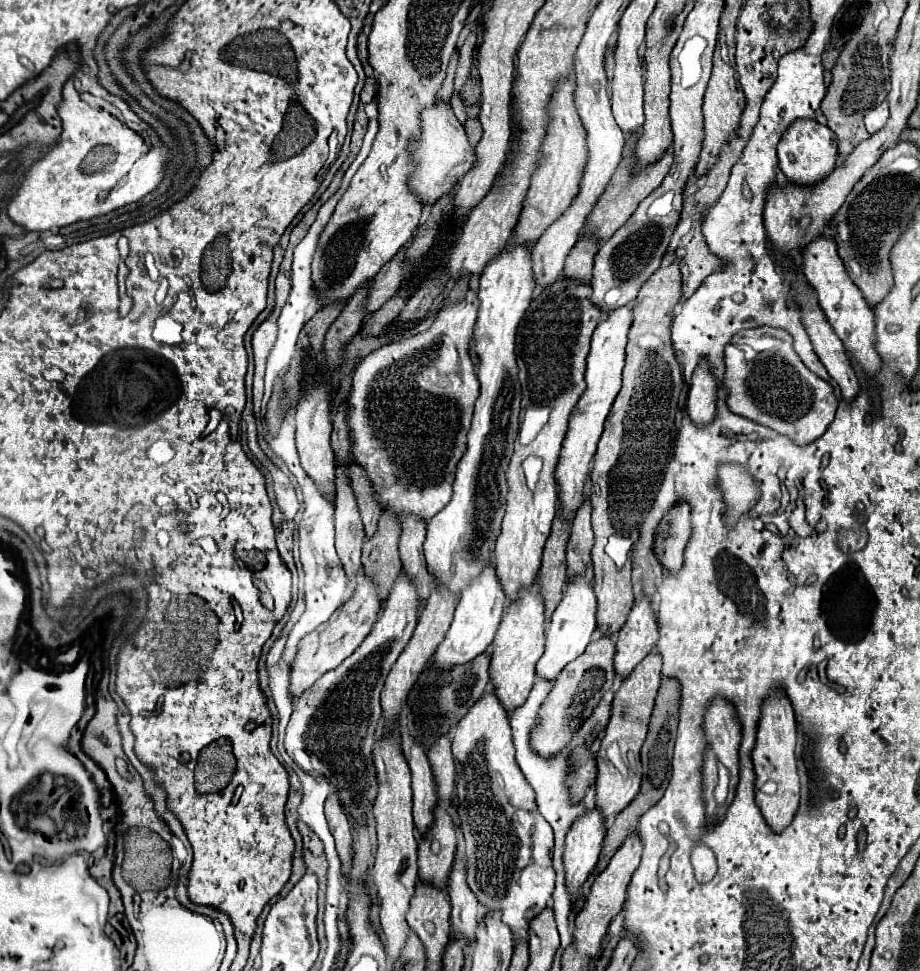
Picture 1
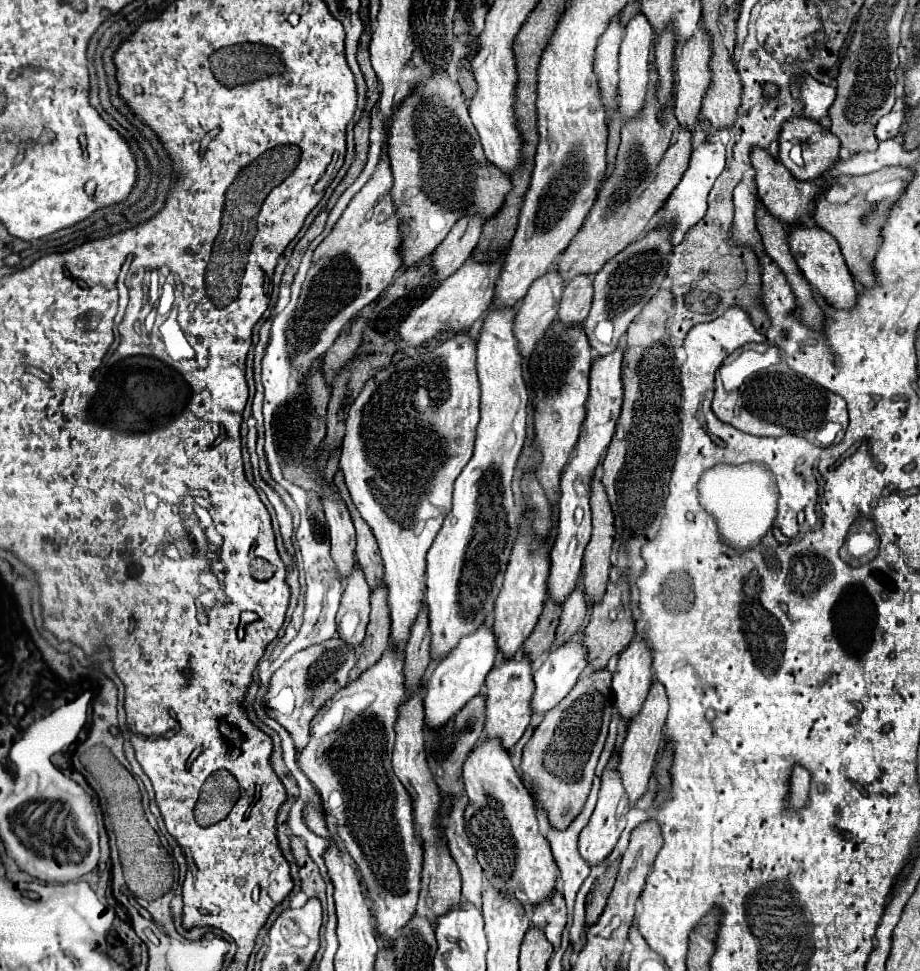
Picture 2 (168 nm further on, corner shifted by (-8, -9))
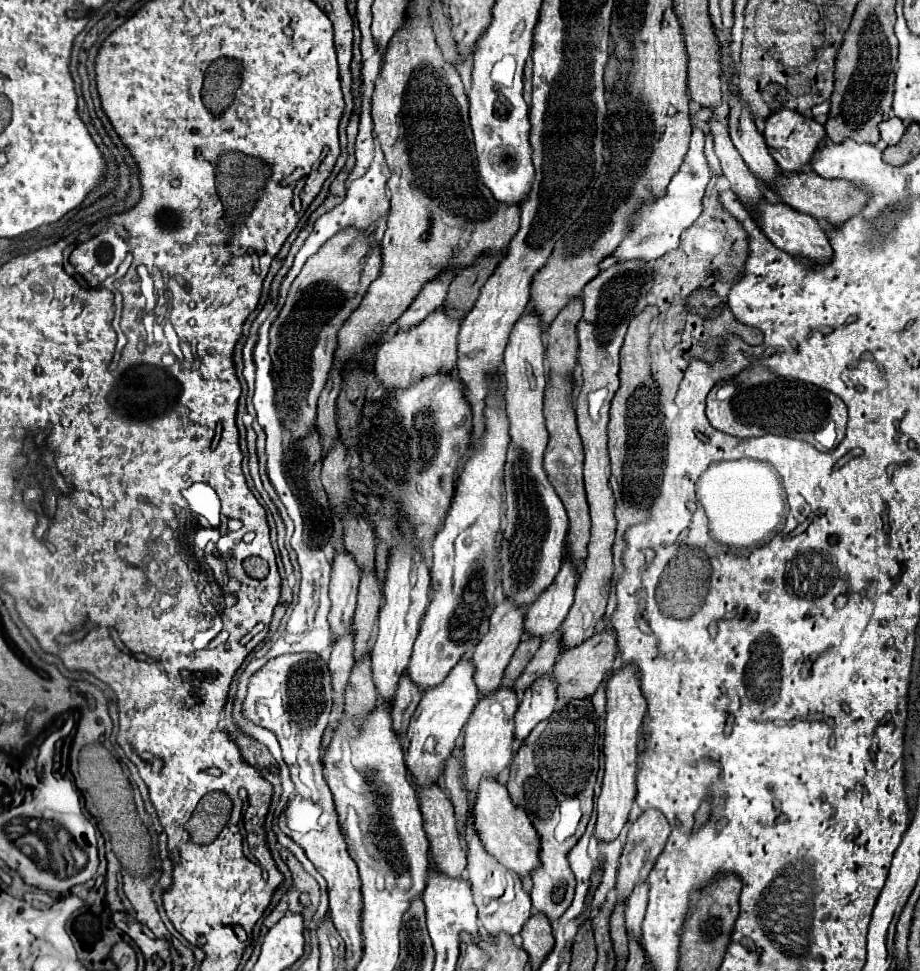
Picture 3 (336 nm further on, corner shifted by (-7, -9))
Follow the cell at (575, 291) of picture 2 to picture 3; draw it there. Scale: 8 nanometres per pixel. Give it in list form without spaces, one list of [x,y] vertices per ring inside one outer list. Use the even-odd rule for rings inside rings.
[[[578,296],[570,298],[570,302],[562,308],[560,316],[556,316],[548,326],[548,360],[550,360],[550,380],[546,386],[546,400],[544,400],[544,416],[546,416],[546,428],[550,434],[550,442],[544,454],[544,470],[550,478],[550,484],[554,486],[556,494],[564,502],[564,508],[570,518],[570,530],[568,530],[568,542],[566,548],[578,566],[582,568],[582,560],[586,558],[586,544],[590,538],[590,516],[588,516],[588,502],[582,482],[582,442],[580,434],[576,430],[576,414],[572,404],[572,384],[570,374],[576,368],[578,360],[578,322],[582,316],[582,300]]]

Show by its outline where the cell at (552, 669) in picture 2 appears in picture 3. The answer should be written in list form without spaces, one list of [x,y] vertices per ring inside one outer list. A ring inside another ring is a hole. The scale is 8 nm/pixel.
[[[540,676],[530,688],[526,688],[520,708],[516,712],[516,738],[526,738],[532,728],[546,720],[558,704],[558,688],[552,676]]]

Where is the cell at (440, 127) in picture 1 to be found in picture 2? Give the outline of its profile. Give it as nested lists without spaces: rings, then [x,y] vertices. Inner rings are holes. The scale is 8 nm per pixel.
[[[447,72],[425,78],[393,110],[387,124],[387,152],[393,170],[391,198],[401,224],[403,268],[421,264],[445,240],[459,218],[493,218],[513,188],[511,180],[483,156],[465,96]],[[407,188],[419,188],[421,192],[405,192]]]

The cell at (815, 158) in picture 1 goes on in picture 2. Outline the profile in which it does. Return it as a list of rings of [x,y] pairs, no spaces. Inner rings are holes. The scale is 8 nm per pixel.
[[[793,116],[793,118],[789,118],[789,120],[783,124],[781,134],[779,134],[779,160],[791,170],[791,174],[793,174],[797,180],[807,180],[807,182],[811,182],[811,180],[819,178],[823,172],[827,172],[827,170],[833,166],[833,162],[835,162],[837,158],[839,158],[839,140],[837,140],[837,136],[833,136],[827,128],[823,128],[819,122],[813,122],[813,120],[805,118],[805,116],[797,116],[797,118]],[[793,144],[801,144],[801,146],[803,146],[803,160],[805,160],[803,166],[793,164],[791,158],[789,158],[789,150],[791,150]]]

